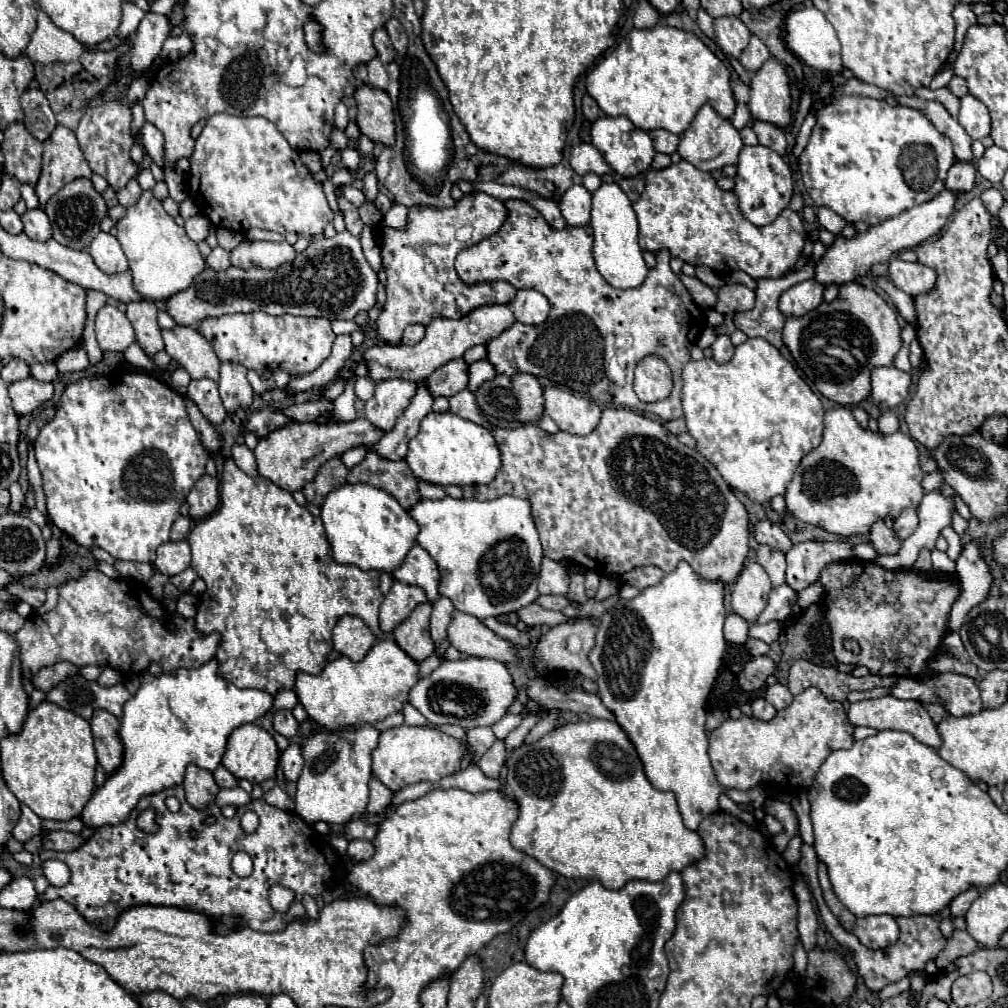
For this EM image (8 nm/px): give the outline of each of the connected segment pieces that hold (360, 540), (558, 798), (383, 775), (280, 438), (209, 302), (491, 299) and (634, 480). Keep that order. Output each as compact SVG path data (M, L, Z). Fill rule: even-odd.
M343 484L327 494L321 506L321 520L335 562L359 566L361 570L393 572L415 544L419 532L419 526L391 494L369 484Z
M589 720L589 722L569 722L563 724L555 730L551 730L549 734L545 734L543 738L539 738L533 744L521 744L519 748L515 748L511 752L511 756L505 760L507 766L507 786L511 790L511 798L519 804L519 816L511 826L511 844L513 848L533 856L535 860L539 860L543 866L547 866L549 870L567 876L567 878L587 878L587 880L599 880L605 888L609 890L619 890L627 880L649 880L649 882L659 882L663 880L669 872L677 870L681 872L685 866L693 864L695 860L703 858L703 842L699 838L697 832L691 832L683 826L681 814L677 810L677 802L675 796L671 792L659 792L655 790L641 766L641 760L633 748L633 744L629 742L627 734L619 728L617 722L613 720Z
M401 724L397 728L381 732L379 746L373 750L373 774L393 792L421 780L437 784L441 778L459 770L459 760L465 752L467 748L461 740L447 736L437 728L431 726L417 728Z
M357 418L355 422L337 422L337 424L315 424L315 422L293 422L285 428L271 432L261 438L257 448L253 450L257 460L259 476L275 482L275 486L283 490L301 490L307 482L311 482L323 462L333 456L343 454L353 446L373 446L385 432L375 428L367 418Z
M343 230L333 238L315 236L309 242L307 250L295 256L295 262L287 262L275 270L263 270L261 266L251 266L247 270L237 266L231 266L227 270L205 268L187 290L167 298L163 306L179 326L197 326L207 318L219 318L225 314L239 314L239 312L249 314L255 310L263 310L265 314L271 316L291 314L291 316L311 316L311 318L327 318L327 320L353 320L359 312L367 312L377 304L377 288L379 288L377 274L369 266L367 258L363 256L359 238Z
M485 192L463 196L453 208L435 210L425 206L413 206L407 218L407 230L397 232L393 228L379 228L381 256L387 270L387 302L383 314L377 318L377 332L381 340L397 344L403 330L410 324L427 326L437 316L453 316L455 320L467 316L471 310L487 304L507 304L515 298L517 290L509 282L491 282L467 286L455 274L453 262L459 250L493 236L505 222L507 210L501 200L491 198ZM469 224L469 240L459 242L457 230Z
M469 390L451 396L449 410L479 426L487 426L501 450L501 468L497 476L485 486L465 486L463 496L495 500L497 496L511 494L529 500L543 554L547 558L555 562L569 558L601 576L621 576L633 568L645 566L657 566L663 572L671 572L681 560L709 582L719 578L723 584L733 584L741 572L749 550L749 514L745 506L719 476L717 468L697 450L681 444L661 422L635 414L629 408L607 408L601 414L599 426L587 436L567 432L547 434L537 424L495 428L477 408L475 396Z

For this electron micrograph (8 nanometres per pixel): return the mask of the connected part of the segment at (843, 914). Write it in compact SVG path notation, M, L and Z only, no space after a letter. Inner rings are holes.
M819 862L819 884L823 888L823 896L827 906L831 908L831 912L835 914L835 918L839 918L839 924L855 934L859 938L859 942L871 950L877 948L887 948L891 944L897 942L899 938L899 928L893 916L867 916L867 918L855 918L833 894L833 888L829 884L829 876L827 876L827 868Z

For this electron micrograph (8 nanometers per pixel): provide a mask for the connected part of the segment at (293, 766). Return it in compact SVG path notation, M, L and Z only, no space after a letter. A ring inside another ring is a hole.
M289 744L289 748L281 754L281 766L283 766L285 780L297 782L301 768L303 768L303 754L301 754L299 744Z

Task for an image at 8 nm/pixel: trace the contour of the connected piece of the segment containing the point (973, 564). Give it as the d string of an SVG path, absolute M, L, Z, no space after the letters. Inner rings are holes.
M971 540L961 548L961 554L957 558L957 576L961 580L963 592L951 608L949 628L953 632L957 632L961 628L965 614L971 608L979 606L979 602L983 602L989 596L989 590L993 586L991 568L983 560L981 544L977 540Z

